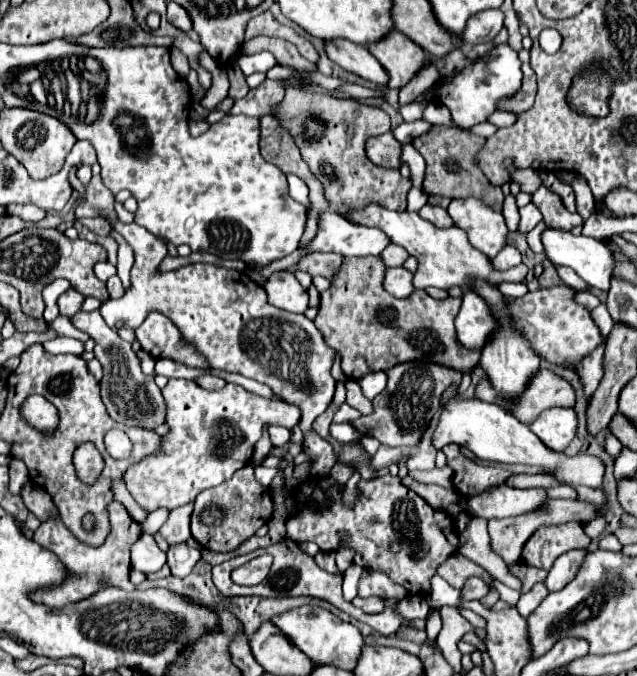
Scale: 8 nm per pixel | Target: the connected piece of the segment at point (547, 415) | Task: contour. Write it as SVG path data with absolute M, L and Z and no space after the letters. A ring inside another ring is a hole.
M550 408L532 422L532 432L550 450L562 452L576 434L576 412L572 408Z

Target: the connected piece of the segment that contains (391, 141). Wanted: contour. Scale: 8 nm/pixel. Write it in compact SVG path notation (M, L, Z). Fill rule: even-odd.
M388 132L376 138L368 138L366 142L366 156L384 168L400 168L400 152L402 144Z

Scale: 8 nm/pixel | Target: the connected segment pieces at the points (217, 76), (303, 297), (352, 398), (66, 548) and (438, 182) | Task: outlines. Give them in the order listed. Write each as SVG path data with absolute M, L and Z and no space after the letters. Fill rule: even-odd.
M200 52L198 62L200 62L200 66L204 66L212 75L210 90L206 92L206 96L202 100L202 106L206 110L214 110L228 96L230 87L228 74L226 74L226 68L220 66L216 60L212 60L212 56L208 52Z
M290 272L272 274L266 280L264 290L268 294L268 302L280 310L304 312L308 308L308 292L300 286L296 276Z
M346 380L344 384L346 384L346 392L348 392L346 402L348 402L352 408L356 408L362 416L372 414L372 402L362 394L362 388L358 386L358 382L356 382L356 380Z
M120 502L108 504L108 520L112 522L112 530L102 546L88 546L72 536L72 532L60 522L60 516L50 516L34 534L34 542L44 546L46 550L54 552L64 568L68 570L68 578L64 578L62 586L54 586L48 590L36 590L32 594L34 602L44 602L46 606L66 606L66 602L78 602L94 594L100 586L116 586L120 590L134 590L130 584L130 546L140 538L140 524L130 518L126 508Z
M432 126L432 130L428 130L428 134L420 134L412 140L412 144L416 146L416 150L424 156L426 160L426 178L424 178L424 192L426 194L440 194L440 196L448 196L448 198L482 198L488 206L492 206L494 210L502 210L502 202L504 202L504 194L500 188L492 186L490 180L482 174L482 170L476 166L474 162L474 154L478 152L478 148L484 144L486 140L468 132L468 130L460 130L454 126Z

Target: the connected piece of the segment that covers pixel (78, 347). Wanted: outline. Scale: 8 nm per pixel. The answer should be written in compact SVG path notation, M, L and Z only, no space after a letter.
M54 338L54 340L48 340L42 344L46 352L50 354L82 354L84 348L82 348L82 342L80 340L74 340L74 338Z

